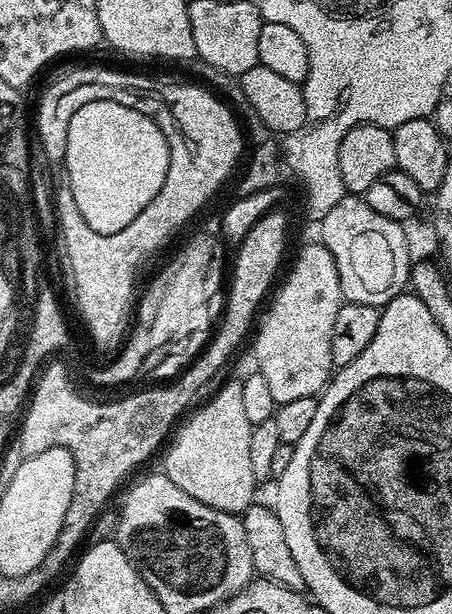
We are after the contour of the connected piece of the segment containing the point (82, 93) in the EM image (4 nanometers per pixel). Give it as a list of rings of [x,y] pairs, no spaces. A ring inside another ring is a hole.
[[[76,68],[58,77],[40,96],[34,128],[34,134],[41,140],[50,164],[56,166],[63,161],[70,118],[74,118],[82,106],[90,106],[90,102],[118,102],[118,106],[130,106],[130,110],[145,114],[144,108],[140,108],[140,78],[143,74],[140,70],[123,72],[120,68]]]

